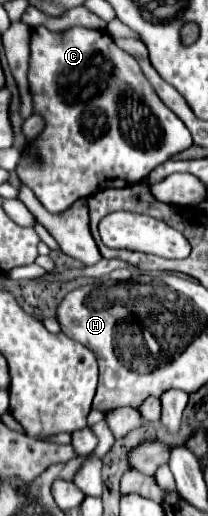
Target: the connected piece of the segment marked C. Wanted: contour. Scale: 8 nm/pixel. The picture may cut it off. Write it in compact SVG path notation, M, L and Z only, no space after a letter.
M36 26L30 36L28 86L34 102L34 114L44 118L44 130L22 154L16 174L22 184L34 190L36 198L50 212L64 212L78 198L100 190L124 188L142 182L154 166L192 146L192 136L184 122L166 108L138 68L138 62L128 52L120 50L106 30L74 28L66 34L52 34L46 26Z

